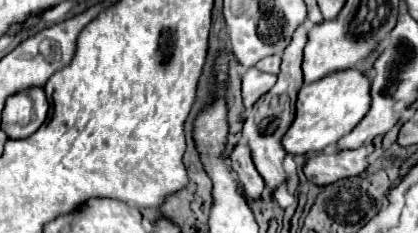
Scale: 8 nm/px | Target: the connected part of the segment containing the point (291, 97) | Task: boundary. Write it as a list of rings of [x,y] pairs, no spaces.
[[[300,25],[296,29],[290,45],[286,47],[286,51],[282,55],[282,69],[278,73],[278,83],[254,103],[254,107],[248,113],[248,119],[244,123],[244,129],[242,129],[242,133],[248,139],[248,145],[252,149],[254,165],[266,181],[266,189],[270,189],[270,191],[274,191],[282,181],[286,181],[286,173],[282,169],[282,159],[286,155],[286,151],[282,151],[282,135],[286,135],[286,131],[290,129],[290,123],[294,123],[296,97],[302,87],[302,49],[306,45],[306,33],[308,33],[306,25]]]

